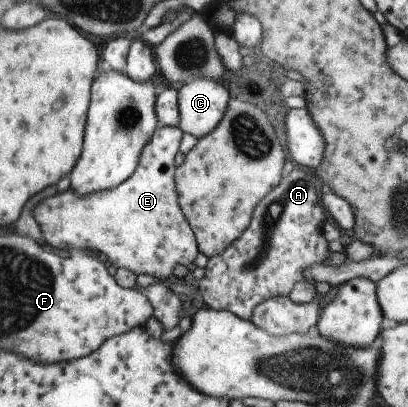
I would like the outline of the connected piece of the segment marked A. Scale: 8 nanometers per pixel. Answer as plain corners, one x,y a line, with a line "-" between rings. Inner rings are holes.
294,167
288,174
283,174
280,182
252,211
248,226
228,246
216,256
211,256
204,268
204,276
196,283
204,304
208,308
228,311
242,320
249,320
256,304
266,298
287,296
296,282
302,280
302,270
310,264
321,264
328,258
328,242
322,235
326,212
319,199
321,182
314,171
308,168

